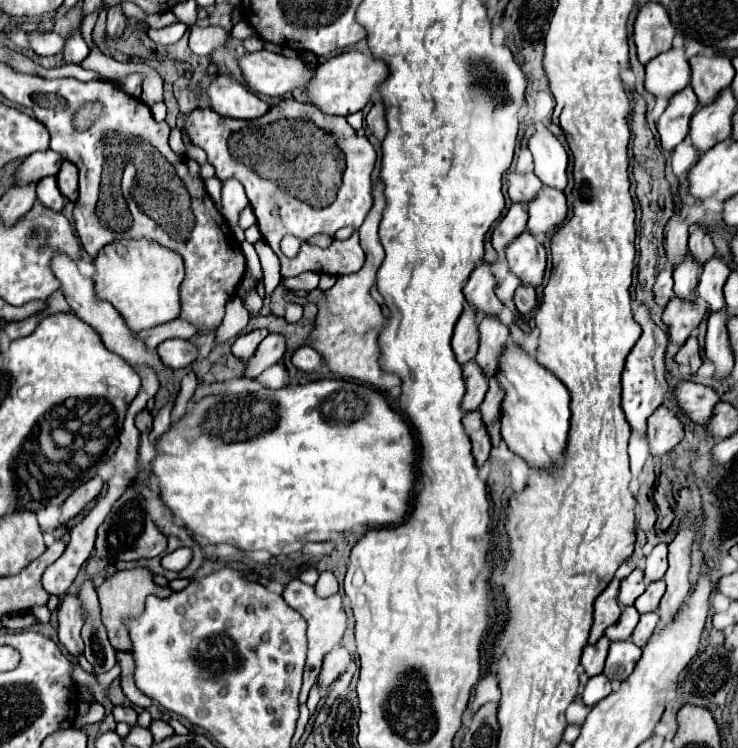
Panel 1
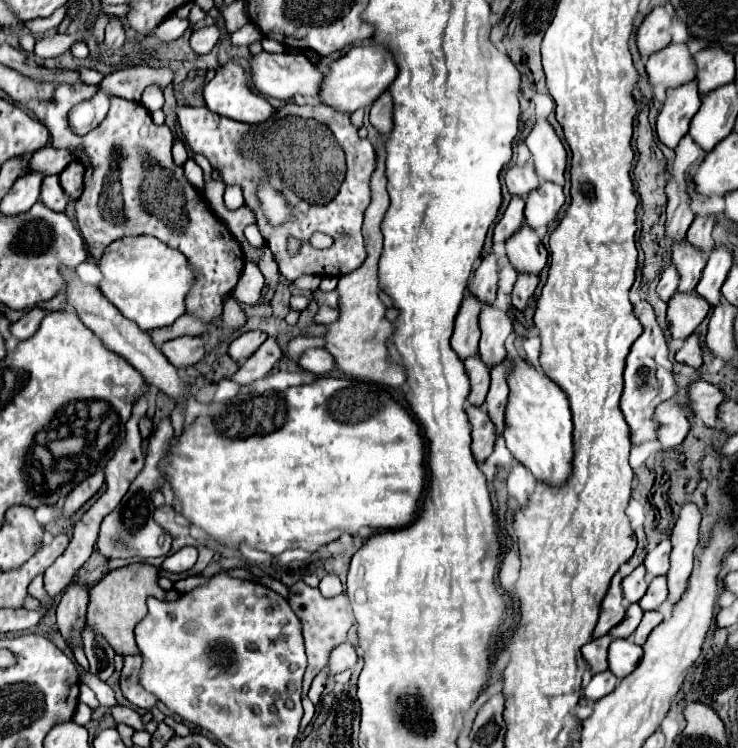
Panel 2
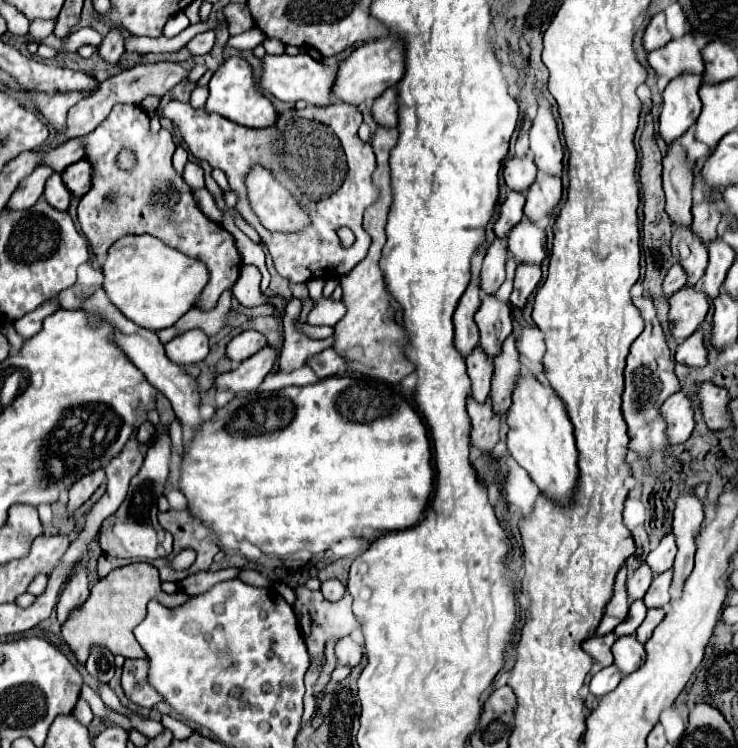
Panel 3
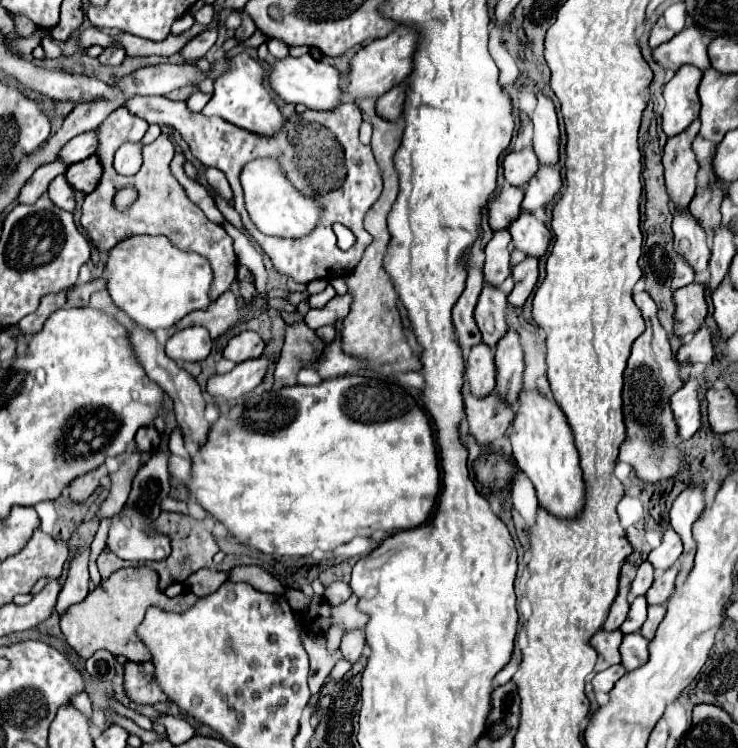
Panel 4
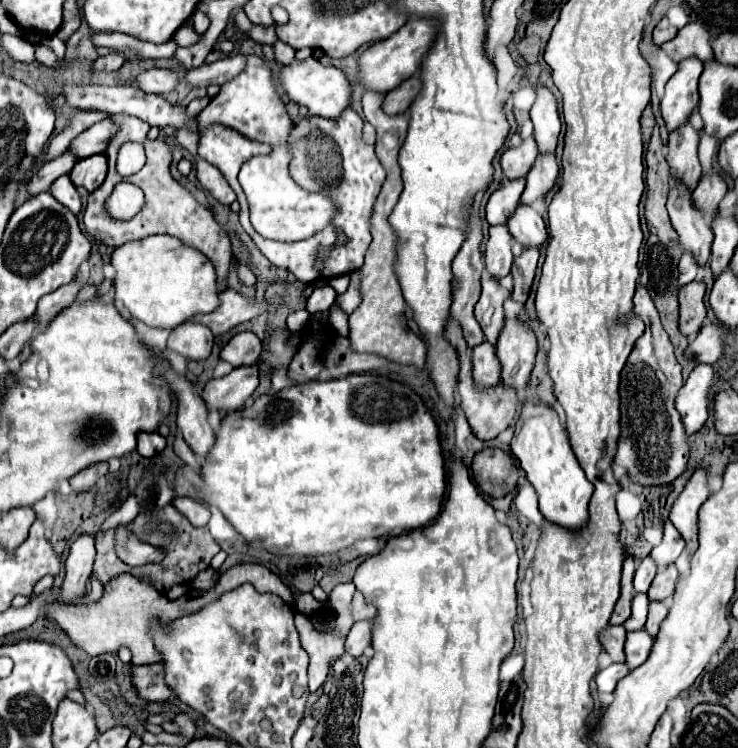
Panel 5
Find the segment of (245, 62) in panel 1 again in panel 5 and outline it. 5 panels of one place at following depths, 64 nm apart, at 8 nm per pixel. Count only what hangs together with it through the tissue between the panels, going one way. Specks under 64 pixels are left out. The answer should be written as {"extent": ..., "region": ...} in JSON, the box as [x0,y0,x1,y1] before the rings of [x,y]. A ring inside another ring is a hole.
{"extent":[280,58,352,118],"region":[[[306,58],[306,60],[292,60],[290,64],[282,66],[280,70],[280,86],[288,94],[288,98],[300,106],[306,106],[310,114],[324,116],[324,118],[336,118],[340,116],[340,110],[344,110],[350,104],[352,96],[352,86],[346,78],[346,74],[340,68],[334,66],[324,66],[316,58]]]}

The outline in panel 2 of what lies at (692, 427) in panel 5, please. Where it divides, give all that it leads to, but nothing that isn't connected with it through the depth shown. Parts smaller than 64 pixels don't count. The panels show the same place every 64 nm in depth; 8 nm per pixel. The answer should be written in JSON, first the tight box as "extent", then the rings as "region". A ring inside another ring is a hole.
{"extent":[654,400,690,450],"region":[[[666,400],[664,404],[660,404],[654,412],[654,420],[660,424],[658,426],[660,450],[668,450],[668,448],[682,444],[682,440],[686,438],[686,434],[690,430],[686,412],[674,400]]]}

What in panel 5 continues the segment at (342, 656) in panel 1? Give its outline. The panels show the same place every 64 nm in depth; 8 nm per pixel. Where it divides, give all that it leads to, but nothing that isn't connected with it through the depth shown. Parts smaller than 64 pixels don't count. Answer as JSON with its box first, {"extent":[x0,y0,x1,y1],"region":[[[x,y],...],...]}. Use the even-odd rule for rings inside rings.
{"extent":[344,620,372,658],"region":[[[368,620],[368,622],[356,622],[350,628],[350,632],[346,636],[346,642],[344,642],[344,650],[352,658],[362,656],[364,648],[370,646],[370,630],[372,630],[372,620]]]}

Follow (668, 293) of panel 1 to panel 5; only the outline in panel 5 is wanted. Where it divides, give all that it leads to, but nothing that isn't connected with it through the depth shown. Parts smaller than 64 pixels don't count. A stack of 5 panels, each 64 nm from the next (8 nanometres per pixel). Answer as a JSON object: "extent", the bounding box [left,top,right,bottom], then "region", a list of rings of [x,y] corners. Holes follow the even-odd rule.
{"extent":[678,252,700,286],"region":[[[684,252],[682,258],[680,258],[680,262],[678,262],[678,272],[680,272],[680,276],[678,276],[678,284],[684,286],[684,284],[696,280],[698,268],[700,268],[700,266],[696,264],[696,260],[692,260],[692,254],[690,254],[690,252]]]}

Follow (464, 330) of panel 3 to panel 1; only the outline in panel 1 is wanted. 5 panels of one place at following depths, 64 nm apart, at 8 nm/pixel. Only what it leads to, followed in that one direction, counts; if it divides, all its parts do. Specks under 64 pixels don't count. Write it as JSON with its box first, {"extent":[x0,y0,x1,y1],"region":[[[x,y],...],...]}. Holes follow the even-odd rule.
{"extent":[452,306,478,366],"region":[[[466,306],[452,336],[452,350],[460,366],[464,366],[476,356],[476,348],[478,348],[478,324],[476,322],[478,322],[476,310],[472,306]]]}

